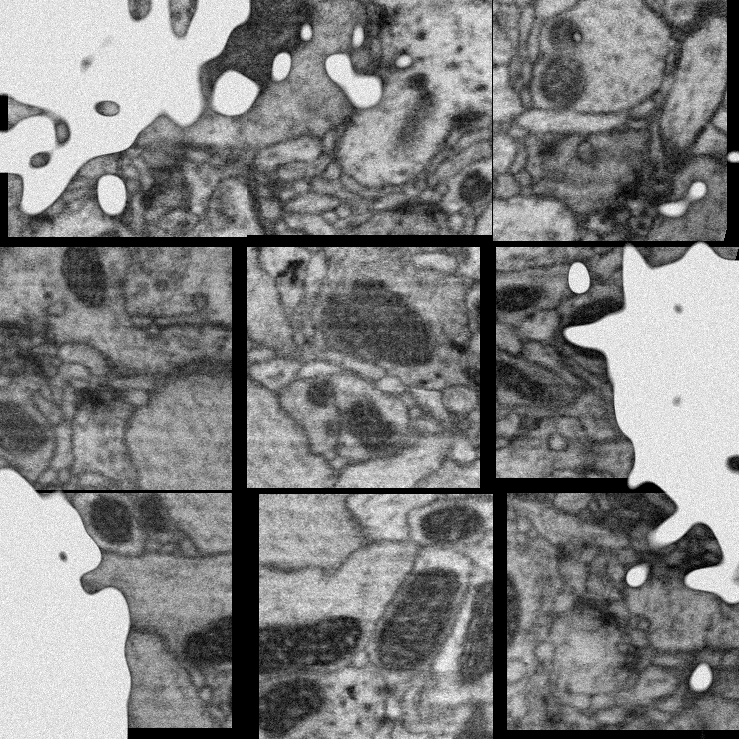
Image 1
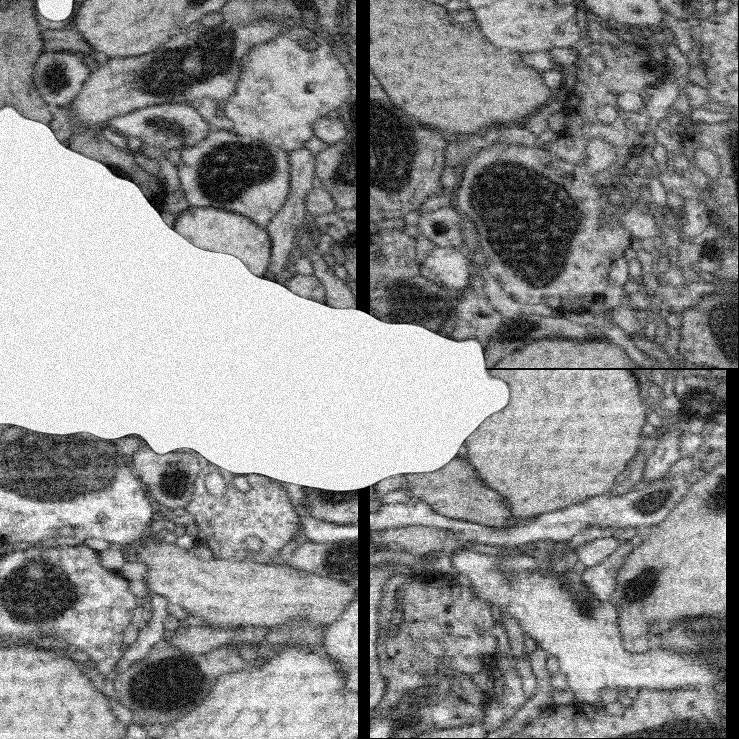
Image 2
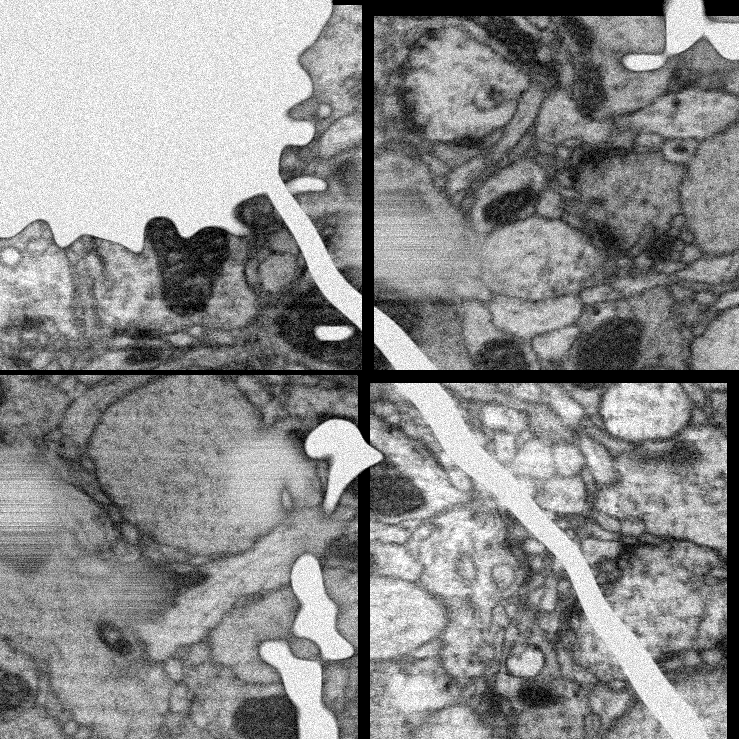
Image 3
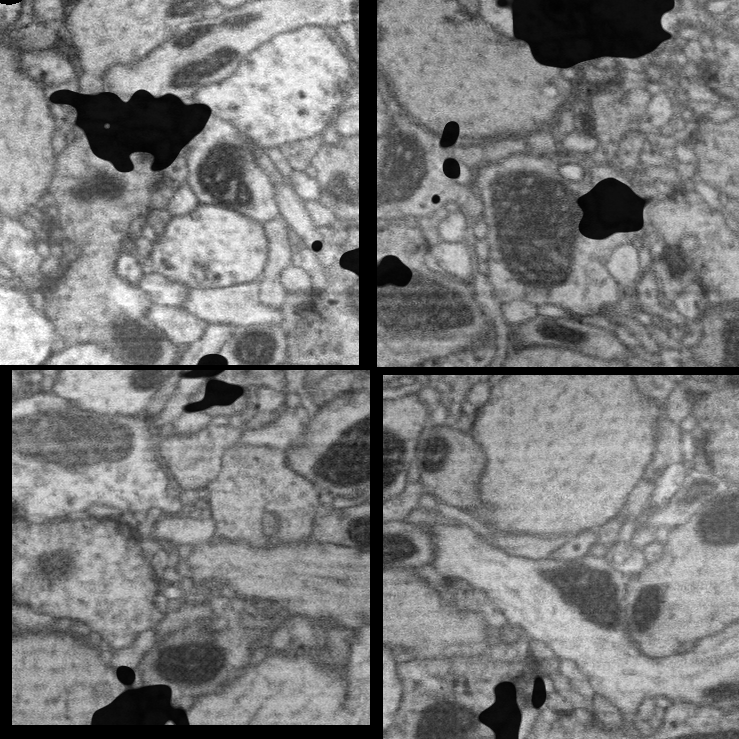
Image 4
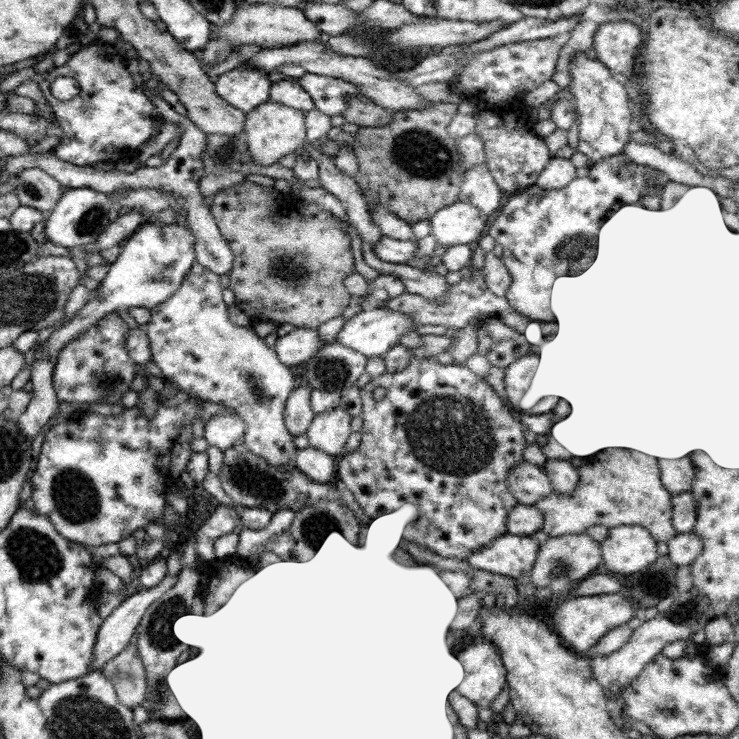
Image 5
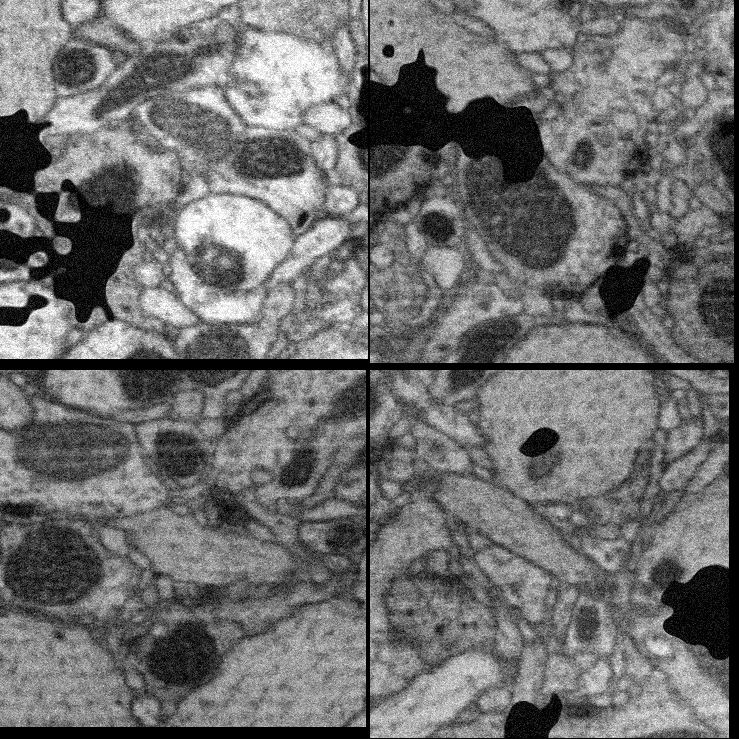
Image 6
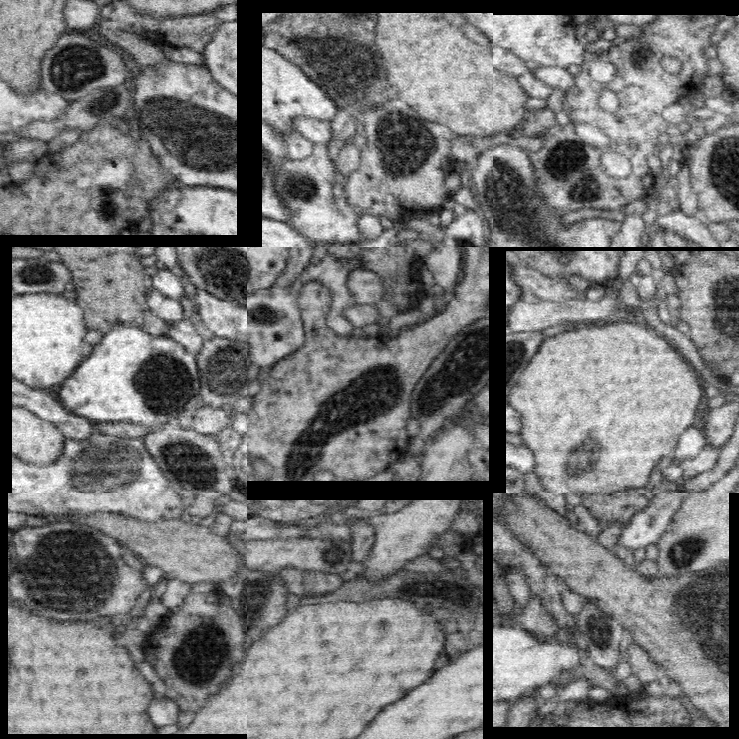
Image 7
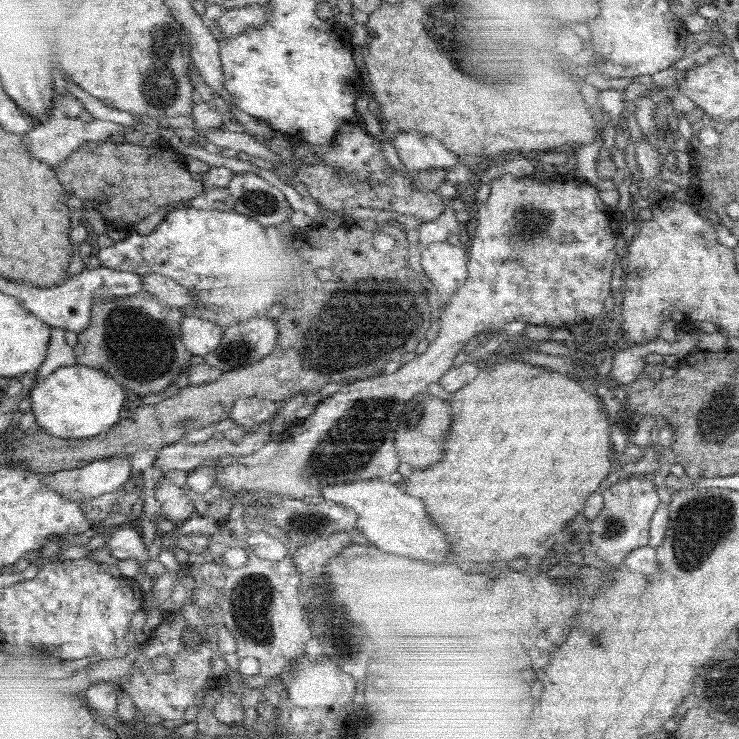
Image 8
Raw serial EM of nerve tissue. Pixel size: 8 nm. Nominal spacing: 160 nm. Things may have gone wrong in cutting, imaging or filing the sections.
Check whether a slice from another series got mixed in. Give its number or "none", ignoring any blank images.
5

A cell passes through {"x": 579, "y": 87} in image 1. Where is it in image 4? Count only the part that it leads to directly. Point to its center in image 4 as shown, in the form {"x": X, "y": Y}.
{"x": 137, "y": 3}

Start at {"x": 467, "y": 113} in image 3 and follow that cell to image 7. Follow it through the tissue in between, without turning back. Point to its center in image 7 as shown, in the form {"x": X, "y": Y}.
{"x": 271, "y": 87}

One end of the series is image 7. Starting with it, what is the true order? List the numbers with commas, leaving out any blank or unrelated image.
7, 6, 2, 4, 3, 8, 1

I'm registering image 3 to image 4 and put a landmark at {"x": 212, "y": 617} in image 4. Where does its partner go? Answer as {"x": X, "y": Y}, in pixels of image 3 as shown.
{"x": 519, "y": 649}

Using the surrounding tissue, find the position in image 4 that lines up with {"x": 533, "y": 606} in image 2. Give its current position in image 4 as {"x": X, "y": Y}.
{"x": 559, "y": 613}

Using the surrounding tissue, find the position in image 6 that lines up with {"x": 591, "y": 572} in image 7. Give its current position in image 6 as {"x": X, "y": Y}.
{"x": 592, "y": 583}

